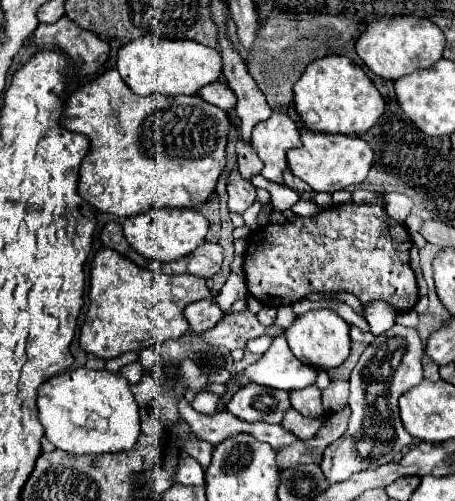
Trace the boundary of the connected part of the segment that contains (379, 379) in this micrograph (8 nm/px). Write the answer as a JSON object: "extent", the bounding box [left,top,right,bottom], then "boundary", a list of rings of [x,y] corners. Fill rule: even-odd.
{"extent":[321,325,423,485],"boundary":[[[393,325],[389,331],[375,337],[375,341],[363,351],[355,369],[349,377],[349,407],[351,419],[343,437],[339,437],[333,445],[323,451],[321,471],[329,485],[339,481],[347,481],[353,473],[385,465],[395,459],[395,455],[411,445],[409,433],[405,433],[397,399],[423,381],[423,343],[415,329],[405,329],[401,325]]]}

